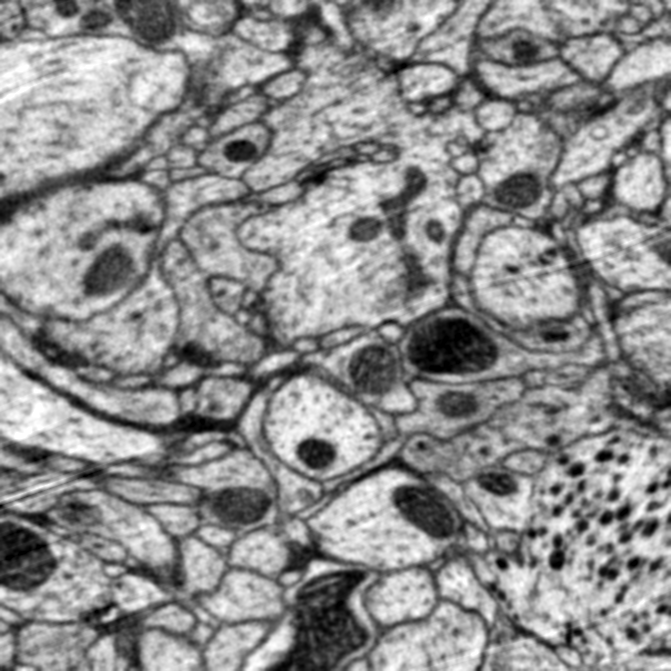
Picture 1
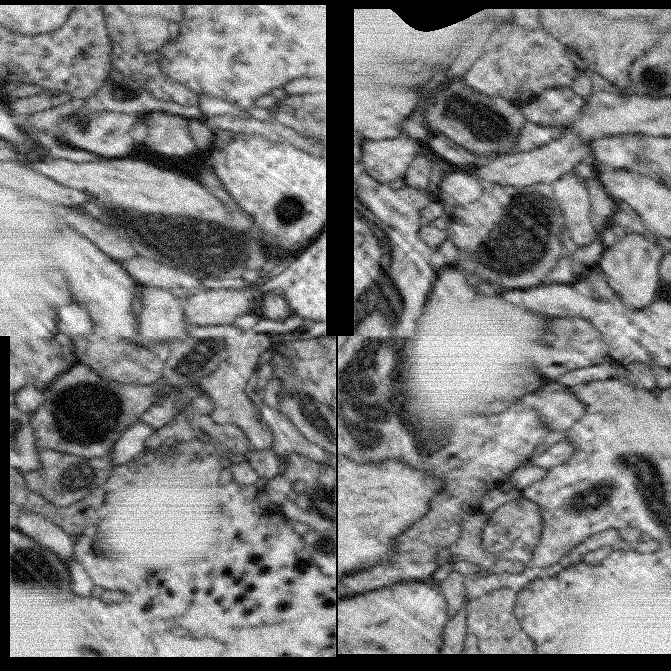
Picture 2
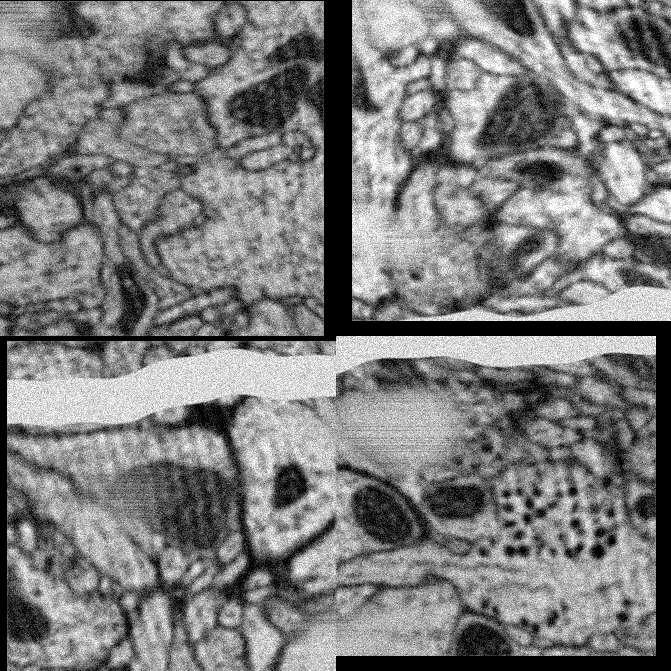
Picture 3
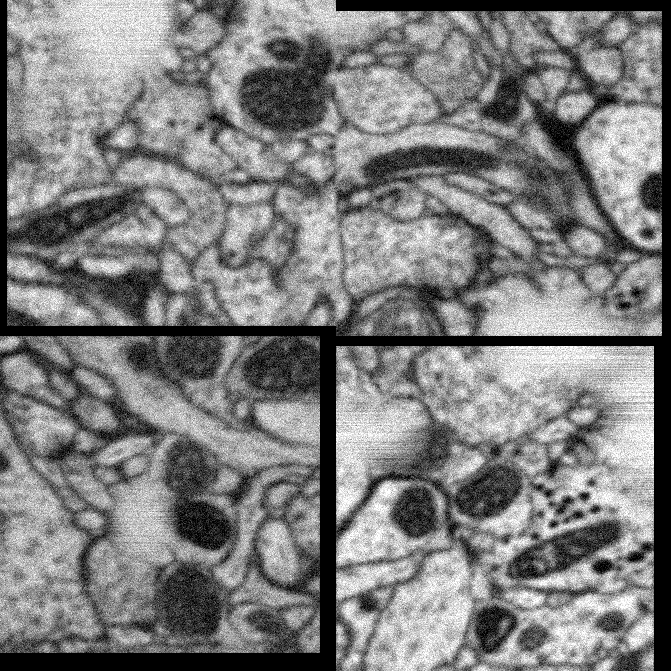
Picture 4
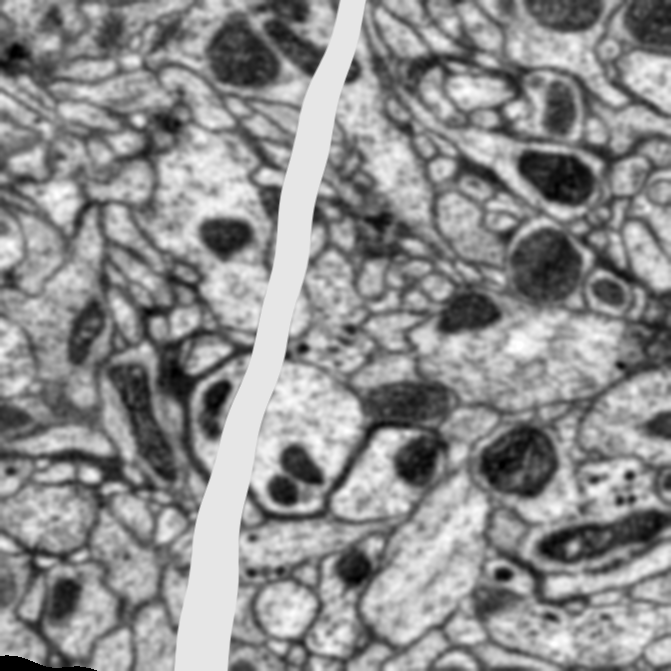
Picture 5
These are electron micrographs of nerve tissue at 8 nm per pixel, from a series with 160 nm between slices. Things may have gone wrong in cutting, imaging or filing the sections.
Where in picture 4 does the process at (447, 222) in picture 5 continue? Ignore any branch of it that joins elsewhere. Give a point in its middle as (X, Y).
(121, 584)

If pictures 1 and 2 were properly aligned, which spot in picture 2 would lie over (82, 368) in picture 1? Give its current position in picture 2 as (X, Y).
(34, 86)

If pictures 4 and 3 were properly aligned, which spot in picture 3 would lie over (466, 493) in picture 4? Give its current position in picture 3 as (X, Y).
(439, 497)

